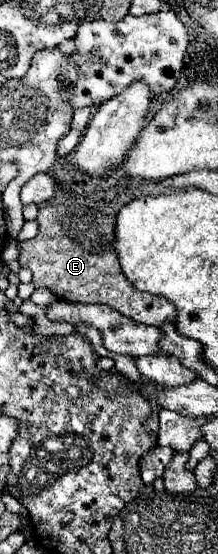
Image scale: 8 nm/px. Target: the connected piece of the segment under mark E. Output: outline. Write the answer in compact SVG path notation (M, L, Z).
M43 205L37 213L39 233L29 241L19 241L19 263L31 269L35 289L45 287L57 299L73 303L101 303L117 309L133 321L161 325L175 321L175 307L161 297L141 293L125 279L115 255L115 217L81 205Z

